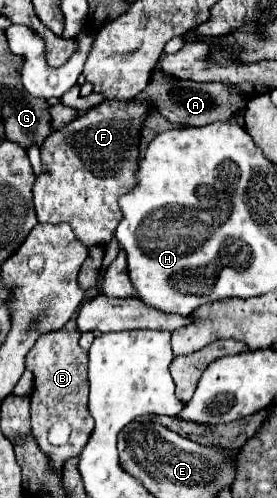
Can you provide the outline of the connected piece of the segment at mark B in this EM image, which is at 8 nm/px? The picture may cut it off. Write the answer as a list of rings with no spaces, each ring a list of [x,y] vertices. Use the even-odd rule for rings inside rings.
[[[79,308],[63,328],[39,336],[25,362],[27,370],[35,374],[35,392],[31,394],[33,436],[37,438],[39,448],[51,456],[55,470],[61,470],[63,462],[71,456],[77,456],[93,432],[93,420],[87,410],[87,352],[79,346],[81,332],[75,322],[77,314]],[[49,431],[53,431],[53,439],[60,441],[61,438],[64,443],[51,443]]]

